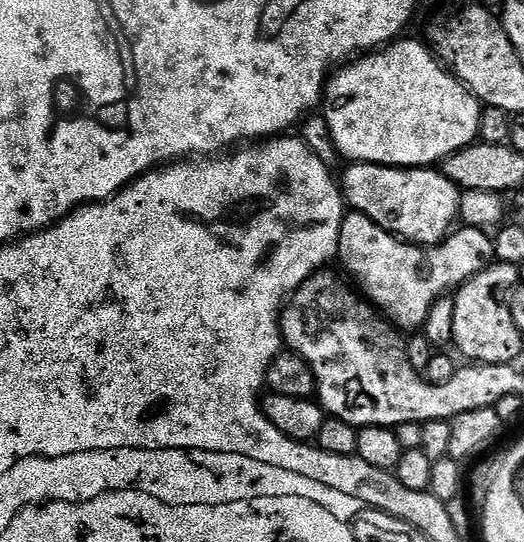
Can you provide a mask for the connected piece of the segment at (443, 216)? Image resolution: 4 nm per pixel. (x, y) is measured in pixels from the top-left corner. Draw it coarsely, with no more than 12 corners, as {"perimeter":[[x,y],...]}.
{"perimeter":[[350,162],[339,191],[398,239],[450,234],[459,188],[438,170]]}

